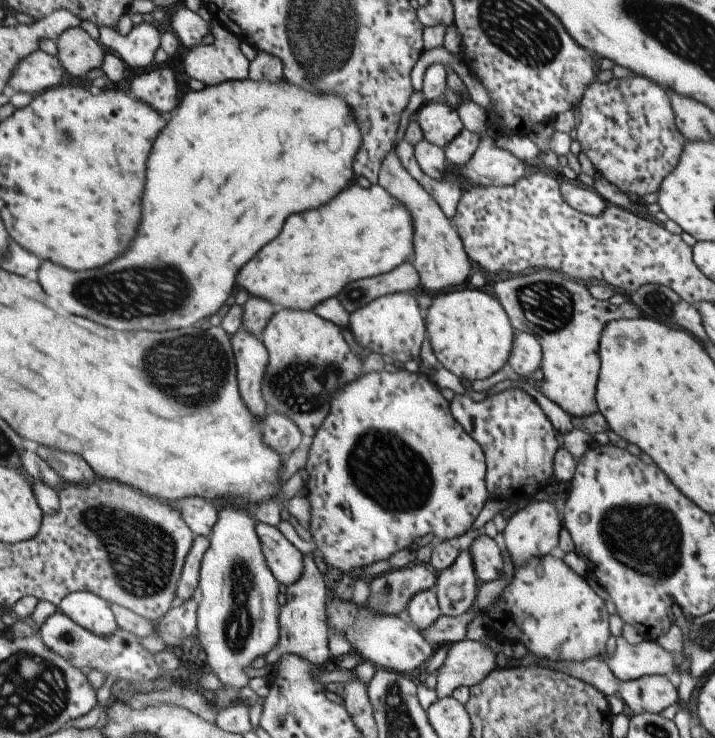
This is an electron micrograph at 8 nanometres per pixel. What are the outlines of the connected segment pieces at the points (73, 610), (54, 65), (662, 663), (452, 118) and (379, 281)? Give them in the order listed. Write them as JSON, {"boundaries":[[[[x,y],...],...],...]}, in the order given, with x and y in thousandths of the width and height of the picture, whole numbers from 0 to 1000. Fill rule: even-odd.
{"boundaries":[[[[97,804],[80,818],[80,827],[92,832],[103,844],[137,863],[154,863],[165,851],[151,817],[130,804]]],[[[52,66],[20,92],[11,117],[21,125],[39,125],[45,129],[83,117],[92,99],[77,75]]],[[[862,863],[860,870],[862,878],[855,892],[848,892],[846,886],[838,892],[852,902],[860,919],[885,921],[905,915],[927,915],[938,923],[945,920],[945,889],[916,869],[898,867],[883,875],[871,864]]],[[[620,134],[590,141],[583,149],[583,165],[592,188],[618,202],[649,173],[636,146]]],[[[569,352],[544,369],[485,385],[485,390],[474,396],[474,409],[491,425],[497,419],[516,412],[531,401],[547,397],[575,397],[586,386],[586,373],[575,352]]]]}

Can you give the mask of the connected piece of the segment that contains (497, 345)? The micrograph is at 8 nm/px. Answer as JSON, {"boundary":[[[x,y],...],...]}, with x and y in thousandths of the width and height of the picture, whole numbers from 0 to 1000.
{"boundary":[[[662,390],[617,396],[603,405],[593,430],[593,449],[614,496],[656,518],[692,507],[710,491],[719,444],[698,408]]]}

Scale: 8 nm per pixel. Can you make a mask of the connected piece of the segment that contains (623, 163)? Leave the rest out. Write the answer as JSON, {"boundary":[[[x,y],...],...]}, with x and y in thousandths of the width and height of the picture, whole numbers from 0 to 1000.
{"boundary":[[[888,102],[876,107],[857,106],[846,112],[829,108],[817,119],[806,148],[810,150],[810,164],[804,165],[804,187],[811,195],[811,203],[831,225],[835,238],[846,241],[881,270],[919,262],[927,240],[950,220],[958,192],[958,186],[944,171],[934,127],[905,106]]]}

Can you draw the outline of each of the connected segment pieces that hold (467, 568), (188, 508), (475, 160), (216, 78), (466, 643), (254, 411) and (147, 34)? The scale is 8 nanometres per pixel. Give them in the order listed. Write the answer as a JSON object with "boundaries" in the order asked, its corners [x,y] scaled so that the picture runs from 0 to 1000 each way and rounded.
{"boundaries":[[[[655,745],[642,748],[628,770],[610,782],[606,798],[617,833],[638,836],[650,831],[670,795]]],[[[263,672],[234,680],[236,688],[249,694],[253,705],[271,726],[290,726],[301,710],[306,690],[294,678],[280,672]]],[[[676,179],[663,210],[652,221],[628,226],[641,228],[642,234],[653,247],[659,248],[659,252],[663,249],[673,252],[706,252],[722,248],[724,241],[738,234],[738,224],[722,211],[717,211],[710,203],[697,202],[688,192],[690,187],[678,184]]],[[[295,27],[292,30],[298,57],[291,61],[267,64],[256,79],[257,98],[266,106],[284,111],[287,117],[302,115],[315,110],[330,110],[347,106],[348,83],[336,66],[336,51],[330,50],[313,28]]],[[[648,866],[632,873],[608,925],[610,947],[631,943],[635,932],[673,924],[692,901],[692,886],[673,870]]],[[[334,446],[320,455],[330,496],[330,524],[343,553],[365,577],[365,566],[375,556],[365,539],[365,514],[375,489],[375,480],[361,455]]],[[[197,28],[185,35],[176,49],[169,49],[161,39],[144,38],[138,46],[140,60],[145,64],[147,70],[161,70],[166,79],[183,89],[183,92],[206,92],[213,87],[214,70],[224,62],[224,45],[227,39],[221,33]]]]}

